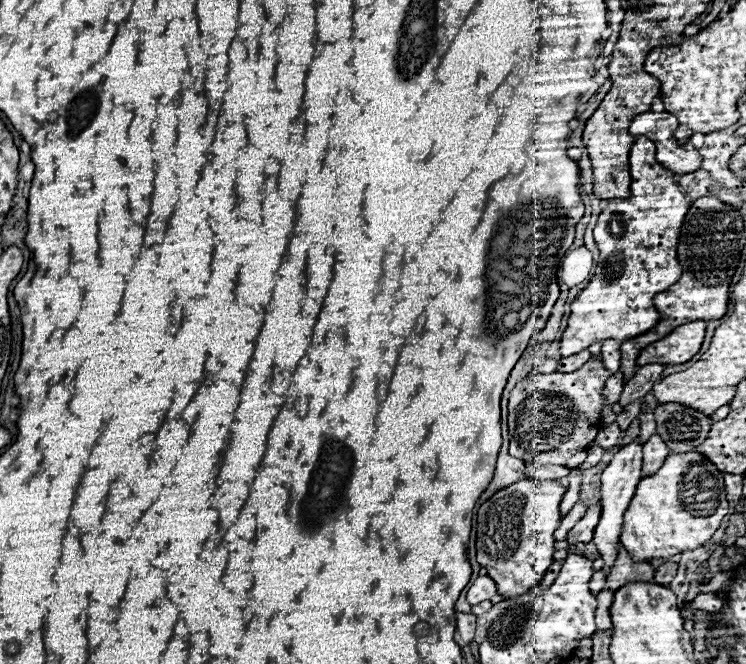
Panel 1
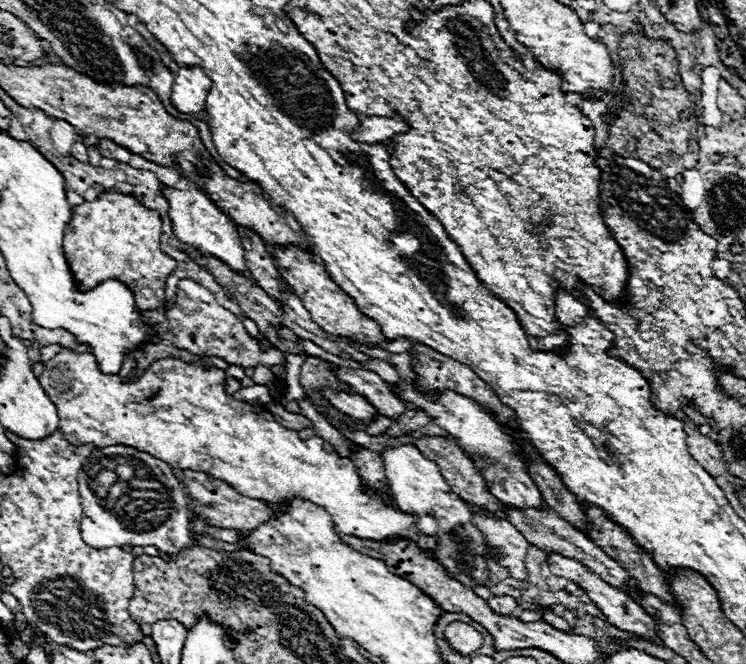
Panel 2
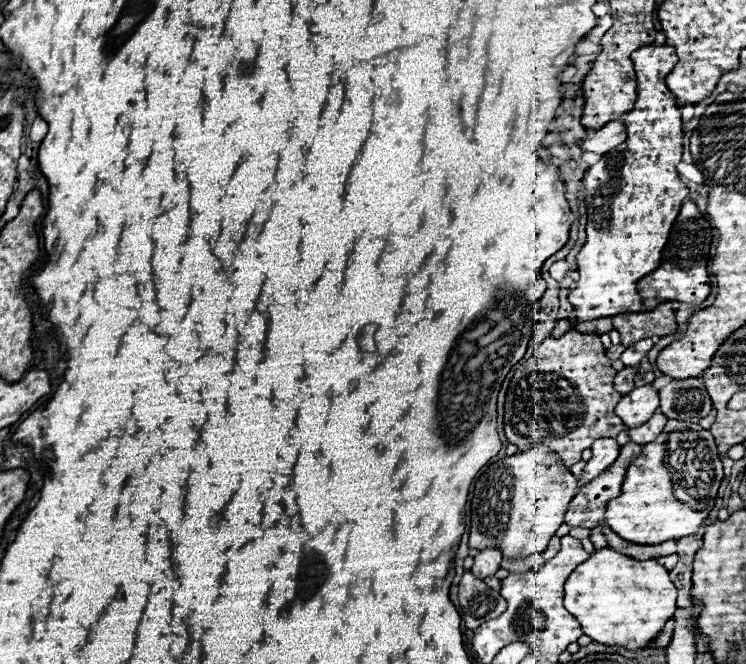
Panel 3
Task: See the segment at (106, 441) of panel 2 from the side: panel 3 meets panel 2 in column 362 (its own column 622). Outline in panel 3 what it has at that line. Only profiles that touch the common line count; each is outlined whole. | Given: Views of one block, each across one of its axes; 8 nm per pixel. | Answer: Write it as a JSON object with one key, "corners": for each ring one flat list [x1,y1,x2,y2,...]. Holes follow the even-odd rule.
{"corners":[[668,420,662,434,642,448,642,454,630,464,622,494,608,502,606,508,606,524,624,540,634,544,662,544,666,540,680,540,698,532,702,522,708,518,708,510,692,510,686,502,680,502,672,496,672,476,668,476,668,464,664,464,664,444,668,440,668,432,684,432,684,428,692,428,692,432,700,432,698,424]]}

